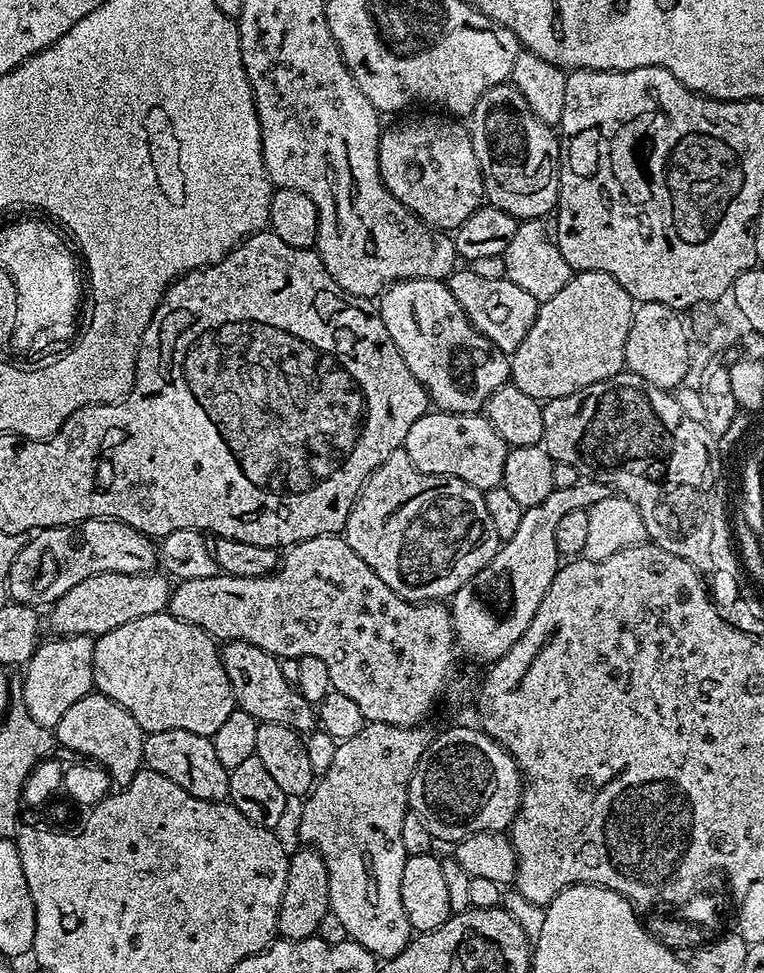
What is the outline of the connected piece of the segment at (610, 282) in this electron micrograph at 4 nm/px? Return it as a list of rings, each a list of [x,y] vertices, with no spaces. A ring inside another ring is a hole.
[[[576,272],[572,280],[566,282],[566,286],[562,286],[562,290],[558,290],[558,294],[554,294],[537,307],[534,326],[530,326],[530,330],[526,334],[526,338],[522,338],[518,350],[511,353],[511,383],[516,384],[518,390],[524,391],[525,394],[530,394],[530,398],[534,398],[541,402],[547,402],[554,398],[562,398],[566,394],[574,394],[578,390],[582,390],[594,382],[602,382],[606,378],[617,376],[619,372],[625,371],[624,351],[626,350],[626,334],[630,334],[633,311],[634,301],[632,297],[626,294],[626,290],[622,290],[622,286],[618,286],[618,282],[614,282],[614,278],[610,278],[610,274],[602,274],[601,272]]]

